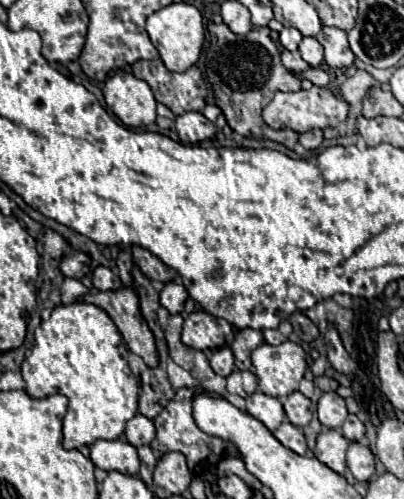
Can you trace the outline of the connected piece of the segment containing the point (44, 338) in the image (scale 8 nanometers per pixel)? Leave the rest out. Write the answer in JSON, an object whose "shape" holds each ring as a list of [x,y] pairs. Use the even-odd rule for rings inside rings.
{"shape":[[[90,303],[58,305],[34,335],[36,343],[32,355],[22,363],[26,393],[36,399],[52,393],[68,397],[68,413],[62,419],[64,449],[82,449],[96,441],[90,447],[90,459],[96,467],[138,475],[140,461],[136,449],[126,439],[118,437],[122,437],[126,421],[130,421],[138,411],[140,387],[128,367],[130,351],[114,321],[104,309]]]}

